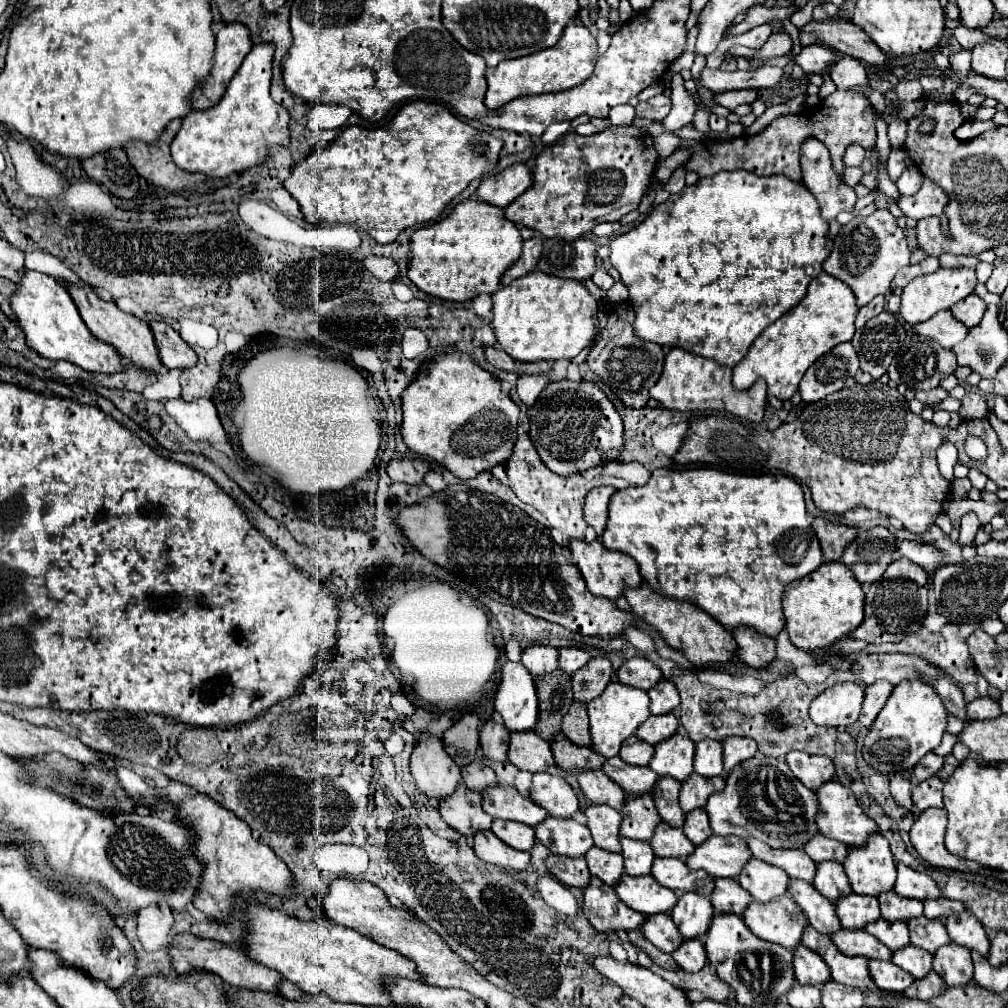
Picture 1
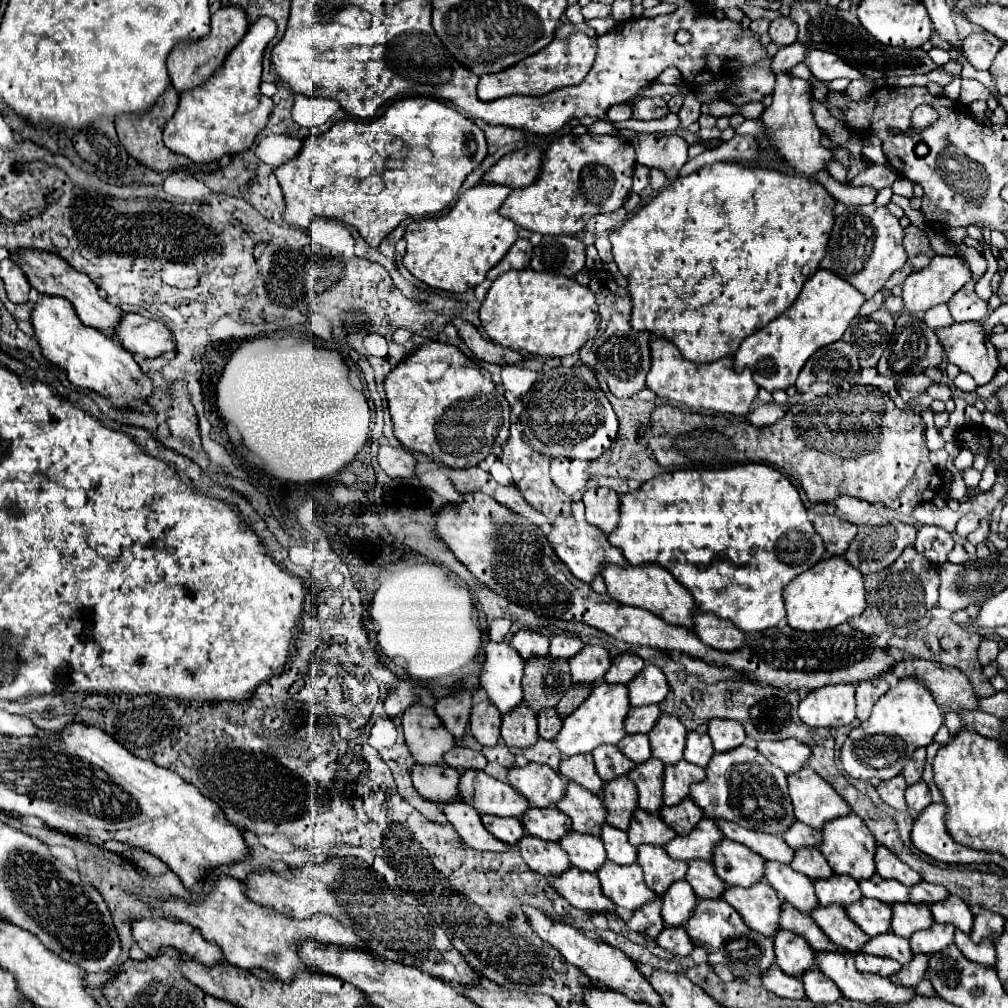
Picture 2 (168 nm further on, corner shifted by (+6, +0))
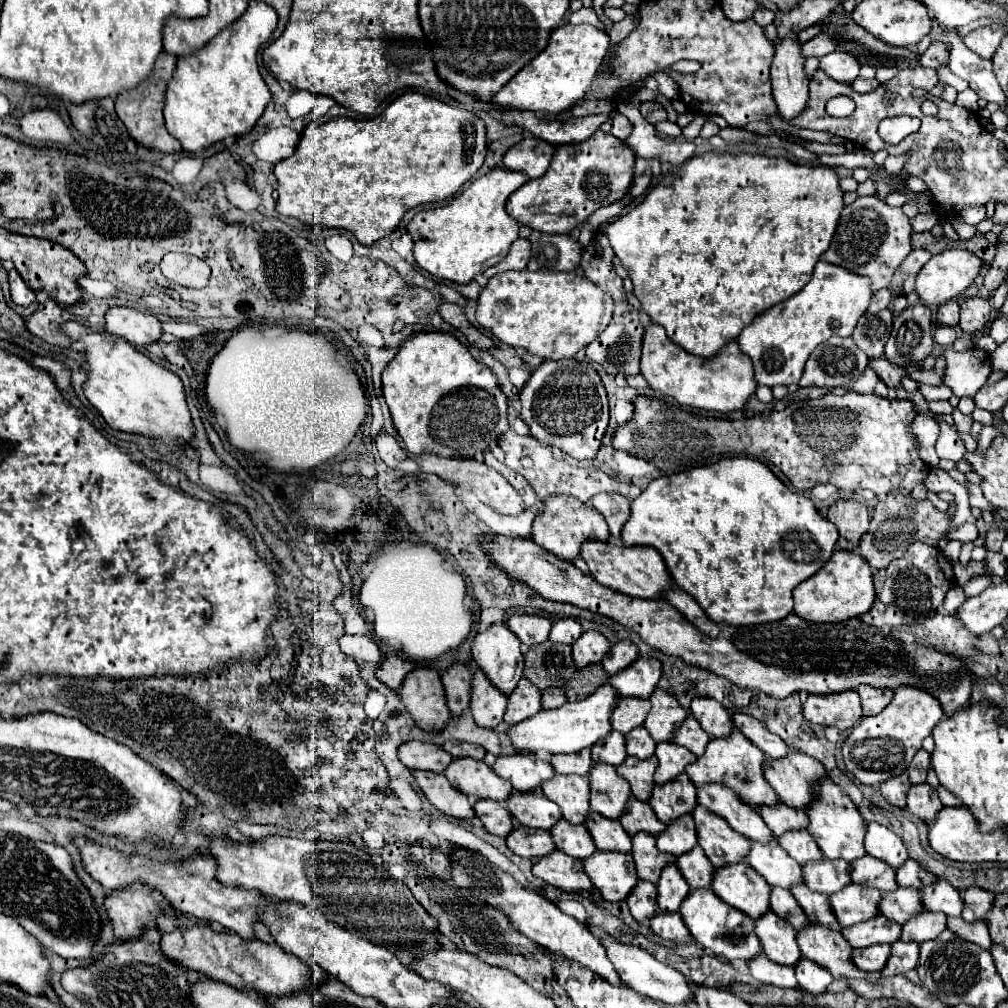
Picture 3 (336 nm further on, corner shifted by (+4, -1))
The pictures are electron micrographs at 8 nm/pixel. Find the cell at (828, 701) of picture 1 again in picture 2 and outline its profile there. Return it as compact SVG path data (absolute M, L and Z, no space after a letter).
M851 683L825 685L821 689L809 691L799 703L799 717L809 727L843 727L851 725L855 719L855 687Z

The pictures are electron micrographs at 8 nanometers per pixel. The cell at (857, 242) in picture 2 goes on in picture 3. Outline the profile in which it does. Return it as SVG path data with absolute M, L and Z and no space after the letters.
M861 196L851 206L843 208L831 246L821 260L843 266L853 274L867 276L871 280L871 290L877 292L889 286L893 272L909 256L911 232L911 224L901 208L887 206L879 196Z

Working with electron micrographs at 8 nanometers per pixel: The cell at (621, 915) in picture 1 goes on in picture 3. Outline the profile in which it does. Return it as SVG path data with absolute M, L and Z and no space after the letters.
M559 850L557 854L551 854L551 858L541 858L539 862L535 862L533 874L569 894L591 894L595 890L583 870L583 862L579 862L577 858L567 858L567 854Z

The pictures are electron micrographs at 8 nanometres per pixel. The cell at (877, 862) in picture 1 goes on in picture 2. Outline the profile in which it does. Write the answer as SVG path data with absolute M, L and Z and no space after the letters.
M849 813L845 817L827 821L825 829L823 829L823 839L821 839L819 849L825 855L827 863L831 865L833 873L851 875L857 881L859 879L869 879L871 875L875 875L877 841L875 841L875 837L871 835L871 831L867 829L867 825L863 823L863 819L857 813Z

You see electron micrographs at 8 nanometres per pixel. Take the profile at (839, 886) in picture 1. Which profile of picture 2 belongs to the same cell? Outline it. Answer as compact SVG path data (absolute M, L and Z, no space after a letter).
M795 849L791 867L809 879L825 879L831 877L833 871L829 863L825 861L823 853L819 849Z

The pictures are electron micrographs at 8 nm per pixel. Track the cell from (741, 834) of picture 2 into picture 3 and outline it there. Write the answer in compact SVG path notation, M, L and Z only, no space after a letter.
M703 786L703 790L697 790L697 802L723 818L735 832L743 834L751 842L777 842L777 836L763 818L751 810L751 806L743 806L743 802L739 802L739 798L735 798L729 790L723 790L723 786Z

